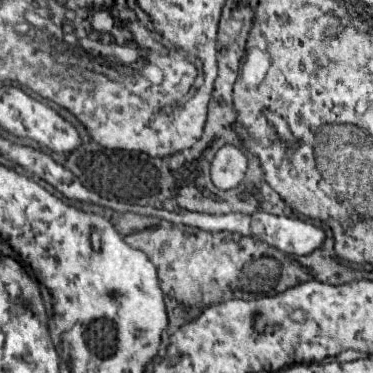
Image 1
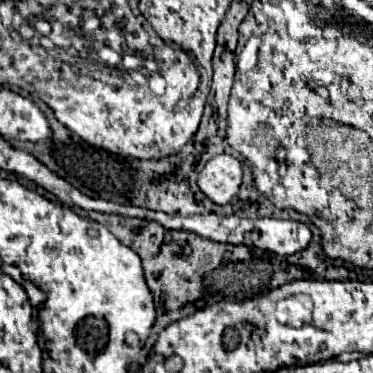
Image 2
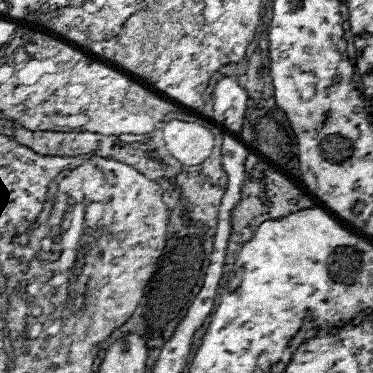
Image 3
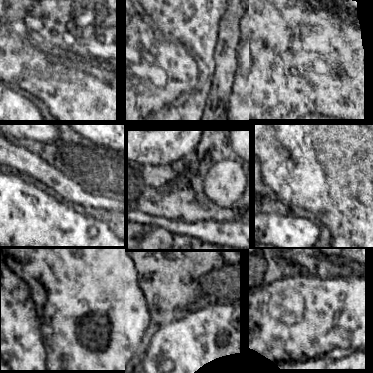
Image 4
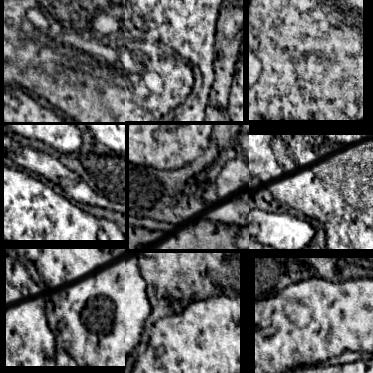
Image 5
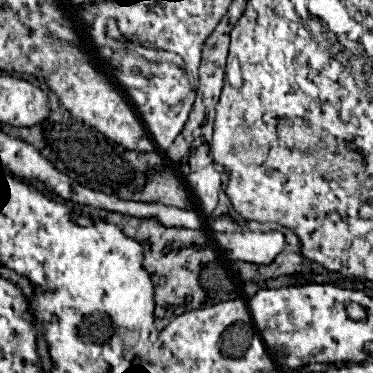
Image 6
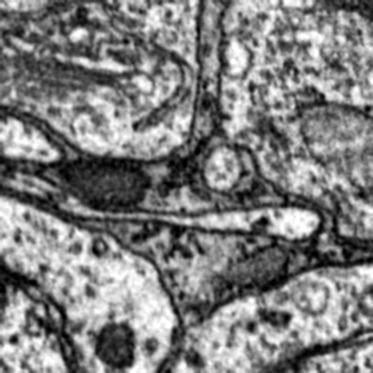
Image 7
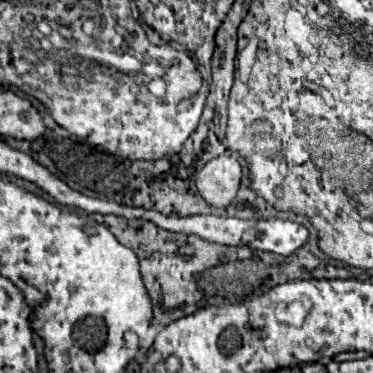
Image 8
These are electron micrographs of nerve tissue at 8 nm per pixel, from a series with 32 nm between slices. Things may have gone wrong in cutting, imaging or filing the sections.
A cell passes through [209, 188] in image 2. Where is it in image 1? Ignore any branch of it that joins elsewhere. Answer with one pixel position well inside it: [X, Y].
[230, 165]

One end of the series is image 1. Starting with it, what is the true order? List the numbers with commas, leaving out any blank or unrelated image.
1, 5, 7, 4, 2, 8, 3, 6

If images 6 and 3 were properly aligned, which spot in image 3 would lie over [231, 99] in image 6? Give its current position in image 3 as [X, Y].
[98, 121]

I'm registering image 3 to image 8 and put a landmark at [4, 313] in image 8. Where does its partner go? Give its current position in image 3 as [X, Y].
[325, 353]

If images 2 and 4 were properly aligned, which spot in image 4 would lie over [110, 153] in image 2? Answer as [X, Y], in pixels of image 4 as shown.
[109, 150]

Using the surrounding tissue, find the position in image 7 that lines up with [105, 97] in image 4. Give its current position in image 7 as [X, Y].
[104, 112]

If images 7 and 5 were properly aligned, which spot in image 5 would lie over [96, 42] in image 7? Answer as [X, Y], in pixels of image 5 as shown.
[121, 36]

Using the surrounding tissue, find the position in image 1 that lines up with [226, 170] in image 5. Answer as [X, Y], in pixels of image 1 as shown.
[217, 158]

